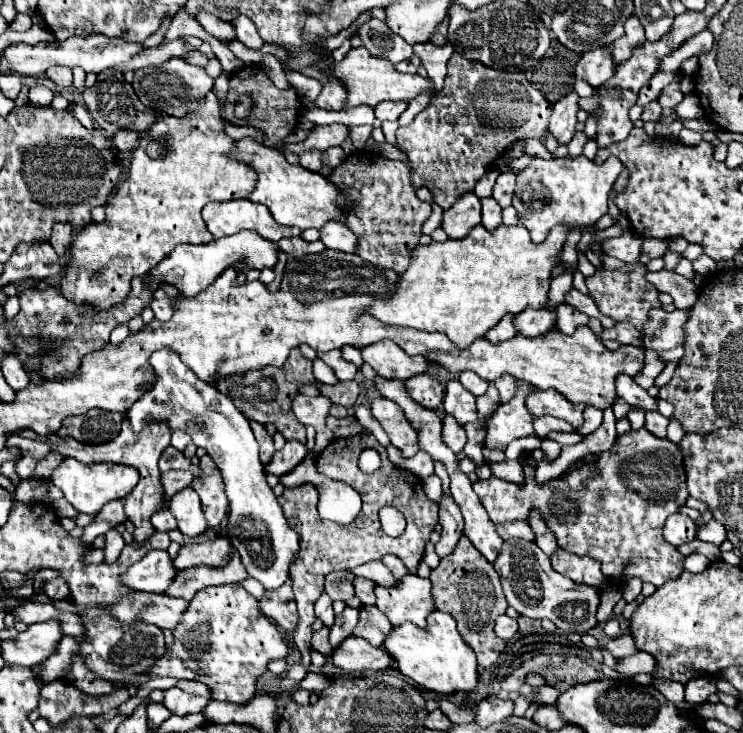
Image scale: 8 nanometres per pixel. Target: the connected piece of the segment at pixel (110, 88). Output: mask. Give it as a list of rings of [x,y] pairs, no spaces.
[[[98,81],[94,87],[86,89],[82,93],[84,97],[84,105],[88,109],[88,113],[92,115],[92,119],[96,121],[96,125],[100,129],[104,129],[106,137],[112,137],[118,129],[128,129],[128,131],[146,131],[154,121],[156,121],[156,115],[154,111],[148,111],[140,99],[136,97],[134,89],[130,83],[124,83],[124,81]]]

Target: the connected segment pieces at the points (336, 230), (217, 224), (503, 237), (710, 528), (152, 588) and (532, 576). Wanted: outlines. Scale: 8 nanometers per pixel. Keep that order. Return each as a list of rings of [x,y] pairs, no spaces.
[[[328,221],[320,229],[320,241],[326,245],[326,249],[336,249],[344,253],[354,253],[356,251],[356,235],[338,221]]]
[[[234,199],[226,203],[208,203],[202,209],[202,219],[214,239],[230,237],[244,229],[260,233],[268,241],[280,241],[284,237],[300,237],[300,229],[284,227],[270,217],[270,211],[262,203],[252,203],[250,199]]]
[[[476,225],[468,237],[458,241],[430,243],[426,247],[414,247],[412,261],[408,269],[400,275],[396,289],[388,301],[374,301],[368,313],[386,325],[408,325],[420,331],[440,331],[448,339],[464,349],[472,345],[478,337],[484,337],[506,313],[518,315],[524,309],[542,309],[548,301],[548,289],[552,281],[552,269],[560,263],[560,251],[568,237],[568,229],[558,225],[550,231],[544,243],[536,245],[530,241],[530,233],[522,225],[498,225],[494,233],[488,233],[482,225]]]
[[[712,519],[712,521],[706,523],[704,527],[698,527],[696,537],[702,539],[702,541],[708,541],[708,543],[714,543],[714,545],[720,547],[720,545],[726,541],[726,529],[724,529],[722,523],[718,523],[718,521]]]
[[[148,551],[122,575],[122,581],[126,581],[134,591],[164,593],[172,585],[176,573],[178,571],[166,551]]]
[[[524,539],[504,541],[494,569],[500,575],[508,605],[530,619],[548,619],[564,633],[588,633],[598,625],[596,611],[600,605],[598,587],[578,585],[550,567],[550,557],[534,543]]]

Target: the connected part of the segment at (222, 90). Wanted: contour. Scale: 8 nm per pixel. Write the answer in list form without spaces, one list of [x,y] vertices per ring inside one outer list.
[[[223,70],[222,74],[215,79],[212,91],[220,101],[223,101],[229,89],[230,74]]]

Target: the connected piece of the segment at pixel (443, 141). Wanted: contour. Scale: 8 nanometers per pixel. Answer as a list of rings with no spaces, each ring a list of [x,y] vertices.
[[[454,53],[448,61],[444,89],[438,97],[430,99],[428,107],[418,113],[412,125],[396,131],[396,141],[398,147],[406,149],[412,163],[410,179],[414,187],[426,185],[432,191],[434,201],[442,209],[450,209],[462,193],[474,189],[476,181],[492,169],[496,159],[514,141],[530,137],[542,139],[550,113],[552,105],[530,83],[496,81],[494,69]]]

